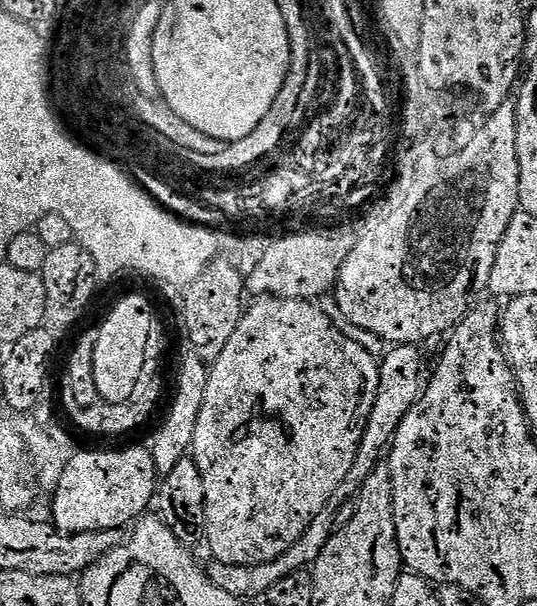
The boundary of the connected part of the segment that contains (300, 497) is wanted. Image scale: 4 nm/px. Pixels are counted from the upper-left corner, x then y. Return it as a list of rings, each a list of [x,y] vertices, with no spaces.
[[[259,297],[254,303],[245,307],[240,324],[236,324],[236,332],[232,332],[232,340],[224,347],[224,352],[209,367],[208,388],[204,388],[204,405],[200,407],[200,416],[196,420],[196,436],[192,447],[192,457],[196,468],[200,468],[200,480],[204,480],[204,504],[206,505],[205,545],[210,545],[213,561],[224,564],[264,564],[276,560],[312,524],[316,512],[332,500],[332,492],[340,488],[344,476],[358,455],[358,449],[364,436],[364,428],[368,424],[368,416],[374,407],[378,391],[379,359],[370,355],[353,340],[348,340],[341,325],[330,319],[313,301],[300,299],[282,299],[275,297]]]

